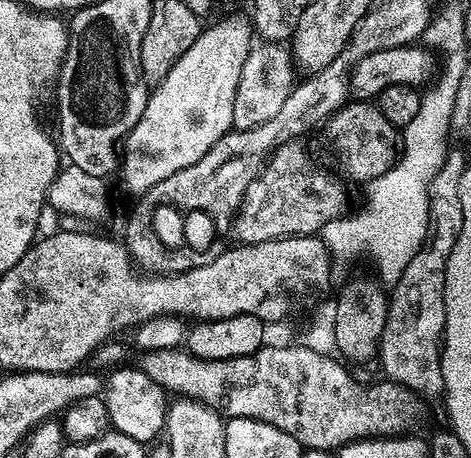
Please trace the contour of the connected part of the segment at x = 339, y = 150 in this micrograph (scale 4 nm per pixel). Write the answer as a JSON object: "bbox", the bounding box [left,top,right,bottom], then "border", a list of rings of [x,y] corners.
{"bbox":[322,102,398,182],"border":[[[349,102],[328,117],[322,132],[328,135],[328,144],[340,163],[340,168],[352,180],[371,182],[384,176],[386,170],[396,165],[398,155],[398,129],[382,114],[372,102]]]}

